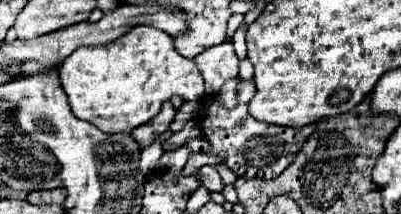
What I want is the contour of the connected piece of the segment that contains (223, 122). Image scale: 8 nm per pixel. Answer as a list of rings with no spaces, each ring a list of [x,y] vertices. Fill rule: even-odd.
[[[240,80],[236,86],[236,98],[238,104],[232,110],[222,108],[218,102],[218,96],[212,96],[206,104],[206,114],[198,118],[198,128],[202,130],[204,138],[210,142],[210,152],[200,152],[200,154],[190,154],[184,174],[196,172],[200,166],[212,164],[226,164],[238,178],[264,178],[272,180],[284,172],[284,168],[292,162],[292,158],[300,152],[300,146],[308,140],[308,136],[316,130],[314,124],[304,126],[304,128],[284,128],[284,126],[272,126],[264,122],[256,122],[248,114],[248,102],[252,100],[256,88],[254,82]]]

